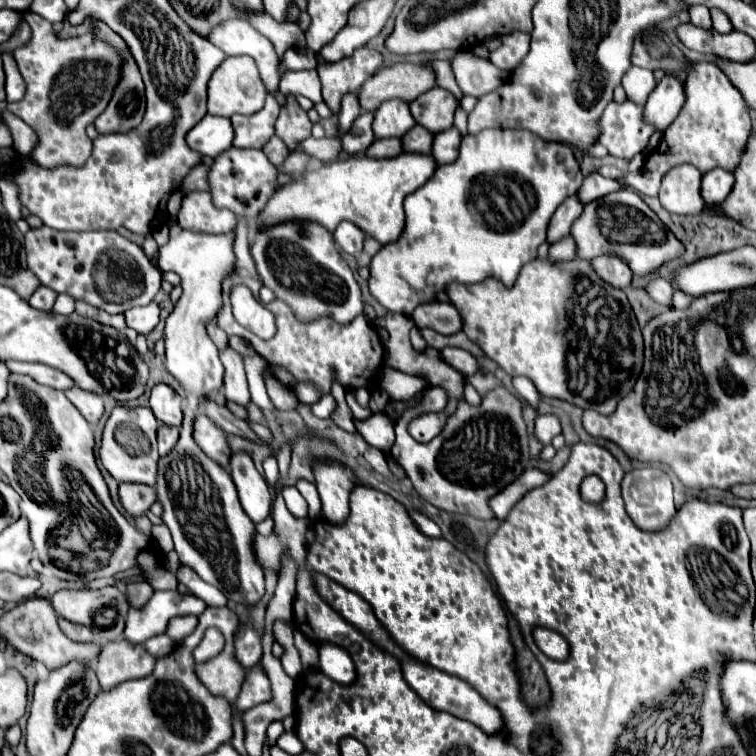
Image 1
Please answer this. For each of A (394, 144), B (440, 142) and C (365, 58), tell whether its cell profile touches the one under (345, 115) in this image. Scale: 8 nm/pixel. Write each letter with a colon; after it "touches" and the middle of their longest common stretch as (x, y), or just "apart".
A: apart
B: apart
C: touches (342, 98)

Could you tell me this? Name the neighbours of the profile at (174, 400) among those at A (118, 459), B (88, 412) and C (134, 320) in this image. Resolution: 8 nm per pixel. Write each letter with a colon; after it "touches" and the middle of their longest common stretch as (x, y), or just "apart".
A: touches (153, 413)
B: apart
C: apart

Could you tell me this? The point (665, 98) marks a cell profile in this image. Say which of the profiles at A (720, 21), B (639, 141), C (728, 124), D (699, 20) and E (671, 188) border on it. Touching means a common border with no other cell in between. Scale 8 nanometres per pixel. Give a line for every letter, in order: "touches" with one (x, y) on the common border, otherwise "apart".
A: apart
B: touches (646, 120)
C: touches (680, 108)
D: apart
E: apart

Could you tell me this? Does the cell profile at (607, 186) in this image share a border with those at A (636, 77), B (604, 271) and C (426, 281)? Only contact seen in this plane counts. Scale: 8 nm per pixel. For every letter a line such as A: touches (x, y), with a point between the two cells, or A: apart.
A: apart
B: apart
C: touches (581, 184)

